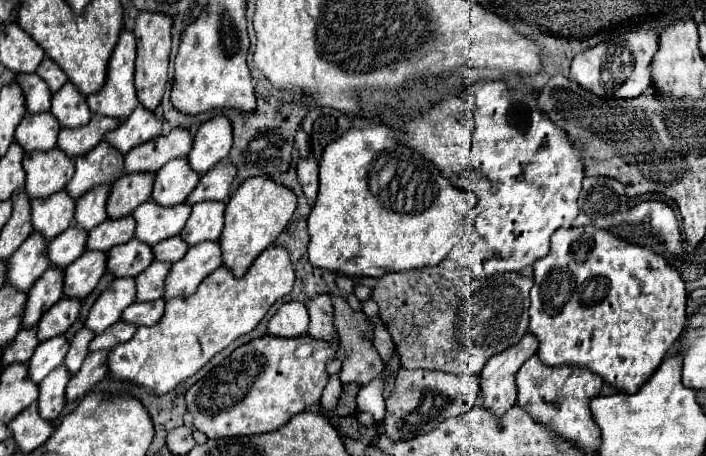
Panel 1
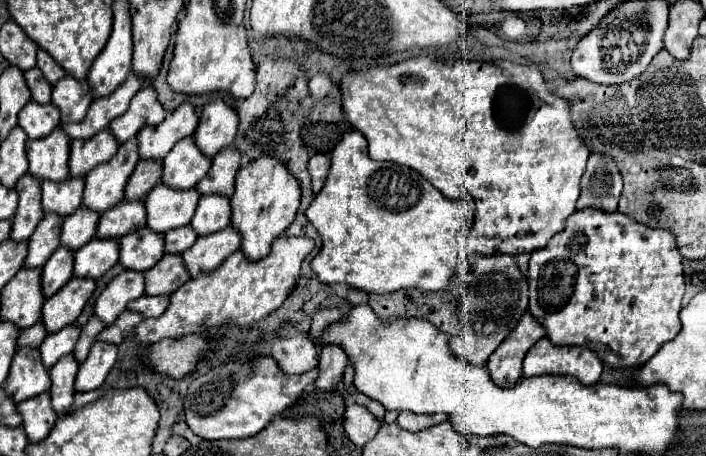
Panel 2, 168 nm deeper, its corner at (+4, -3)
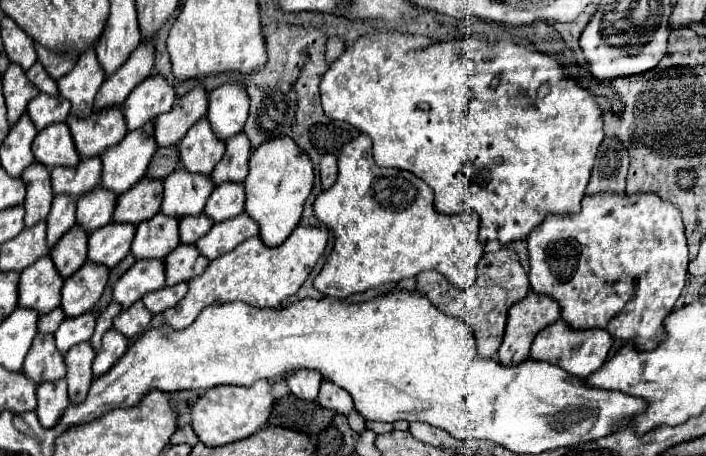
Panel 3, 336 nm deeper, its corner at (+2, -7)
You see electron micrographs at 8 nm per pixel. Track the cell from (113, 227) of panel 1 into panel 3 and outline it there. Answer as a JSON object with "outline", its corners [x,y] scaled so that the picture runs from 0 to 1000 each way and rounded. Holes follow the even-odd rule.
{"outline":[[[210,386],[198,390],[178,425],[167,430],[161,487],[198,491],[224,469],[229,443],[229,395],[215,395]]]}

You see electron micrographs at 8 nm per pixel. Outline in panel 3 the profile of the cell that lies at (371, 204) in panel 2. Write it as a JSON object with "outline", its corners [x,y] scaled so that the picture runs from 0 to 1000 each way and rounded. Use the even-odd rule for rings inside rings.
{"outline":[[[510,294],[479,342],[479,395],[445,439],[448,478],[473,509],[473,544],[445,632],[467,654],[493,654],[521,632],[567,618],[601,592],[620,592],[643,627],[666,632],[686,557],[677,526],[677,469],[620,469],[612,412],[567,368],[538,368],[527,346],[527,307]]]}

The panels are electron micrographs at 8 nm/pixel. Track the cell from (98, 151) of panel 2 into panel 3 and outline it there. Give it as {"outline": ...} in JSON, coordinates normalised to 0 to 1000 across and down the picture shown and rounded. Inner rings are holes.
{"outline":[[[167,232],[144,241],[144,250],[127,250],[127,259],[96,259],[113,346],[142,342],[150,325],[167,316],[178,298],[178,263]]]}

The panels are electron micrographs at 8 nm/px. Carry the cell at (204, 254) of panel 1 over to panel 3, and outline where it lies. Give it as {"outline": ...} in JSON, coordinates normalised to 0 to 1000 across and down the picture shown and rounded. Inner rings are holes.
{"outline":[[[343,465],[337,478],[326,478],[326,487],[303,491],[297,509],[278,531],[278,539],[295,570],[303,570],[357,518],[365,518],[365,491],[348,465]]]}

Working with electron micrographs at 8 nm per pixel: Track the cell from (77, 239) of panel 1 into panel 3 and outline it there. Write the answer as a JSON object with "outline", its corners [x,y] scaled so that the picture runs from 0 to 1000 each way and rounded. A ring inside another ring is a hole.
{"outline":[[[136,408],[133,417],[127,417],[127,425],[110,434],[110,465],[108,465],[110,491],[127,513],[144,500],[147,491],[159,487],[161,452],[164,452],[161,425],[150,425],[144,408]]]}

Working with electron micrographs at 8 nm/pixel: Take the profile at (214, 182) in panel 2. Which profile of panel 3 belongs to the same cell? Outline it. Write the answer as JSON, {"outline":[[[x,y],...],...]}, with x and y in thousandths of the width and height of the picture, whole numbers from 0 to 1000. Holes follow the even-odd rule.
{"outline":[[[346,289],[326,303],[326,311],[320,311],[320,338],[314,342],[314,351],[300,373],[300,395],[306,404],[346,399],[346,390],[351,382],[354,325],[357,325],[354,307],[348,303]]]}

